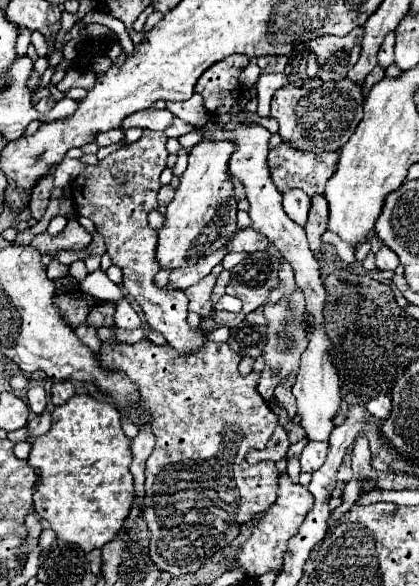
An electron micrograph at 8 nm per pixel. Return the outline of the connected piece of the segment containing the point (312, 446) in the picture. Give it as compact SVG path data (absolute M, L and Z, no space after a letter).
M308 441L308 445L300 453L300 469L302 469L302 473L314 473L316 469L320 469L324 459L326 459L326 451L328 451L328 443Z

